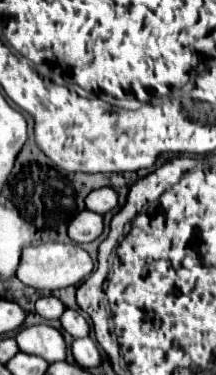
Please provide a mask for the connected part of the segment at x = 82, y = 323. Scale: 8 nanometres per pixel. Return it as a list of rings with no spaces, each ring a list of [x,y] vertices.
[[[65,309],[59,321],[61,321],[63,329],[65,329],[69,335],[73,335],[73,337],[87,337],[87,335],[89,335],[89,325],[87,325],[87,321],[81,317],[79,311]]]

